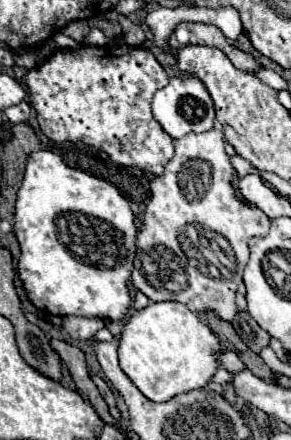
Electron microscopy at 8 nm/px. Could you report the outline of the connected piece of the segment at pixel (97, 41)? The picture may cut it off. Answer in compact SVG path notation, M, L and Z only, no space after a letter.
M92 27L90 33L88 33L86 39L84 39L84 43L90 45L90 47L102 47L102 45L106 45L108 41L110 41L110 39L108 39L100 29L96 29L96 27Z

